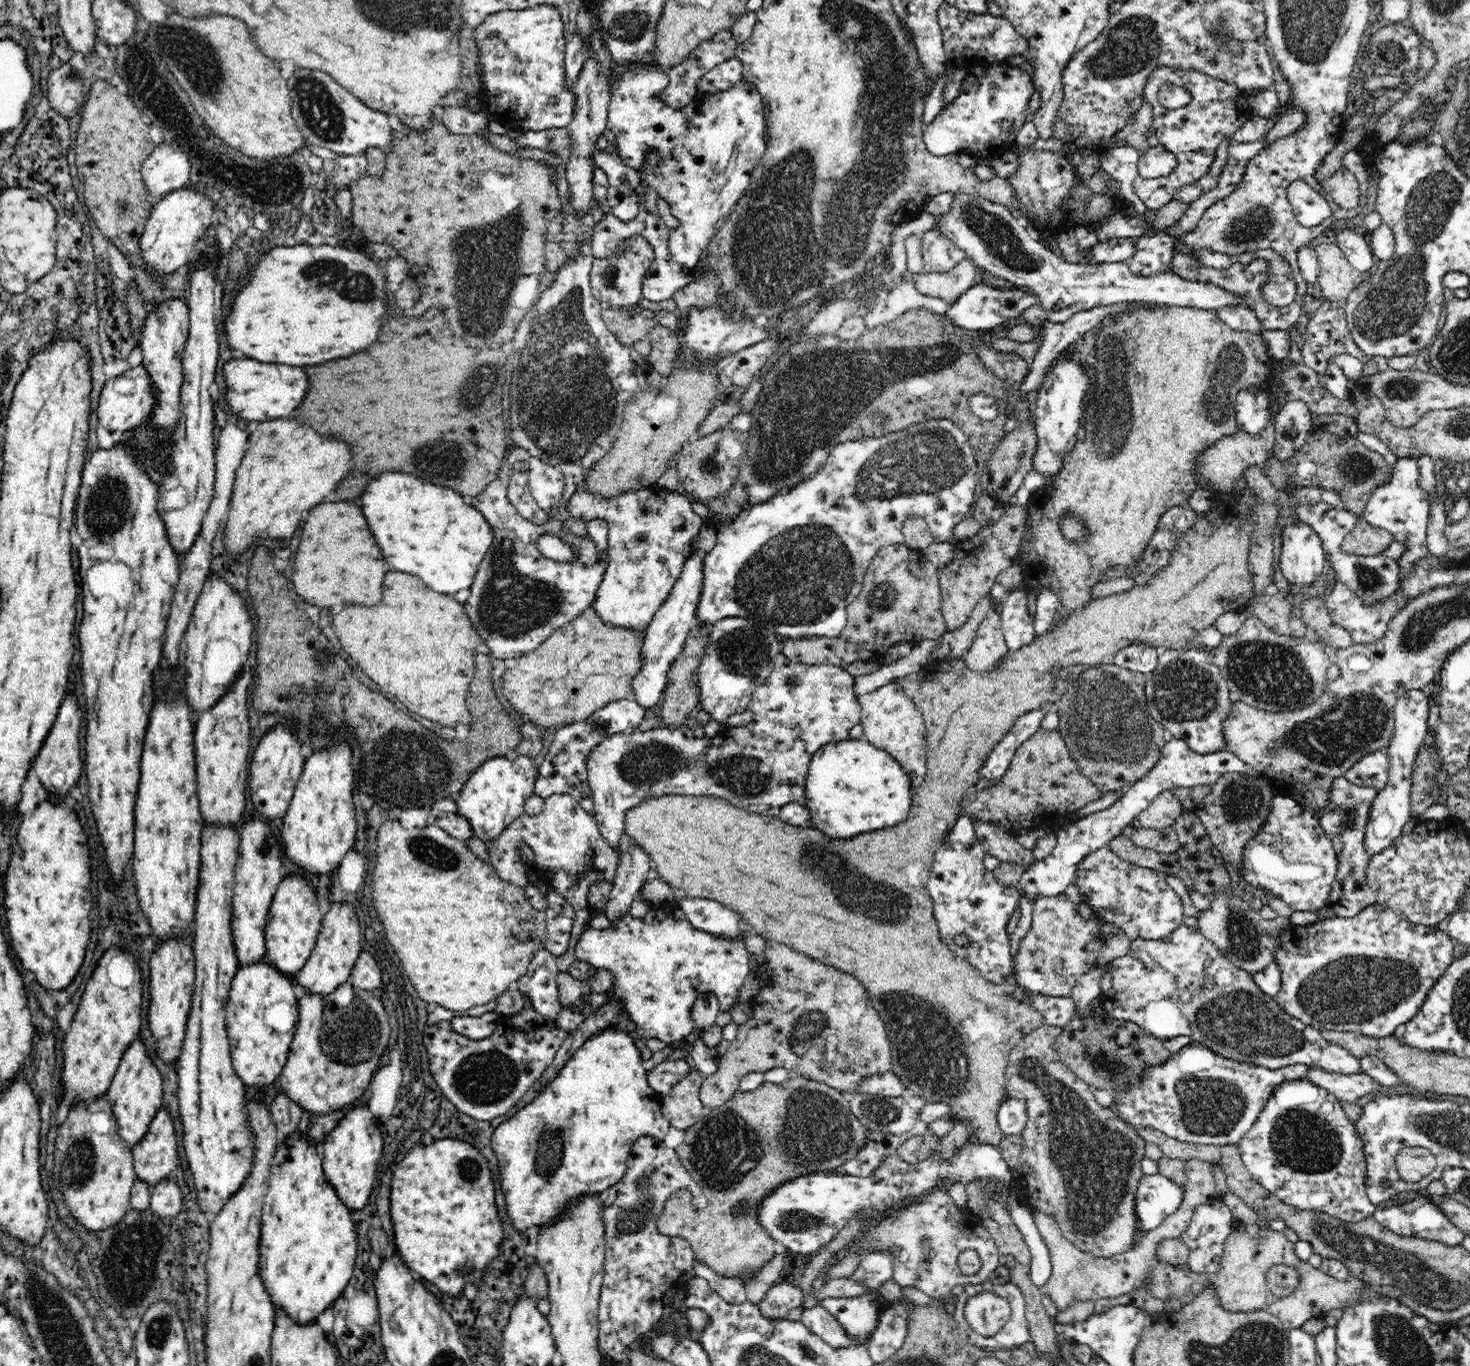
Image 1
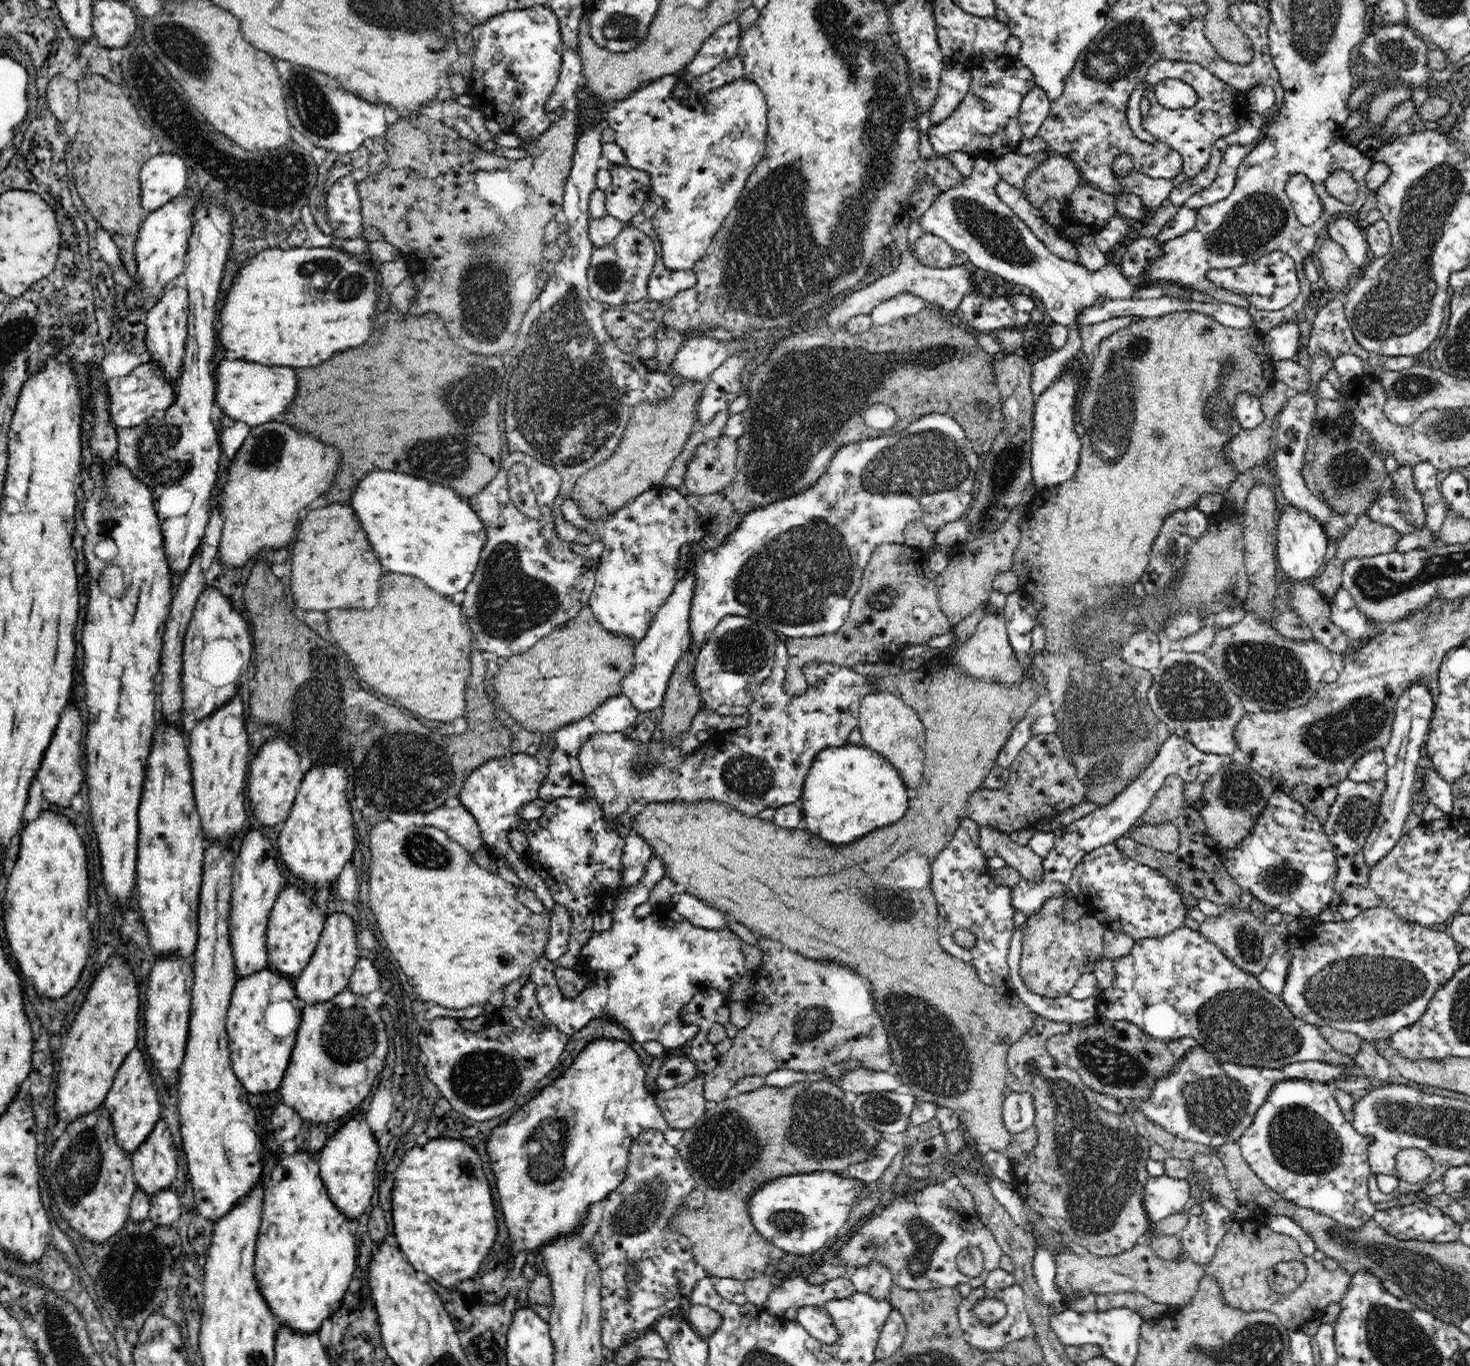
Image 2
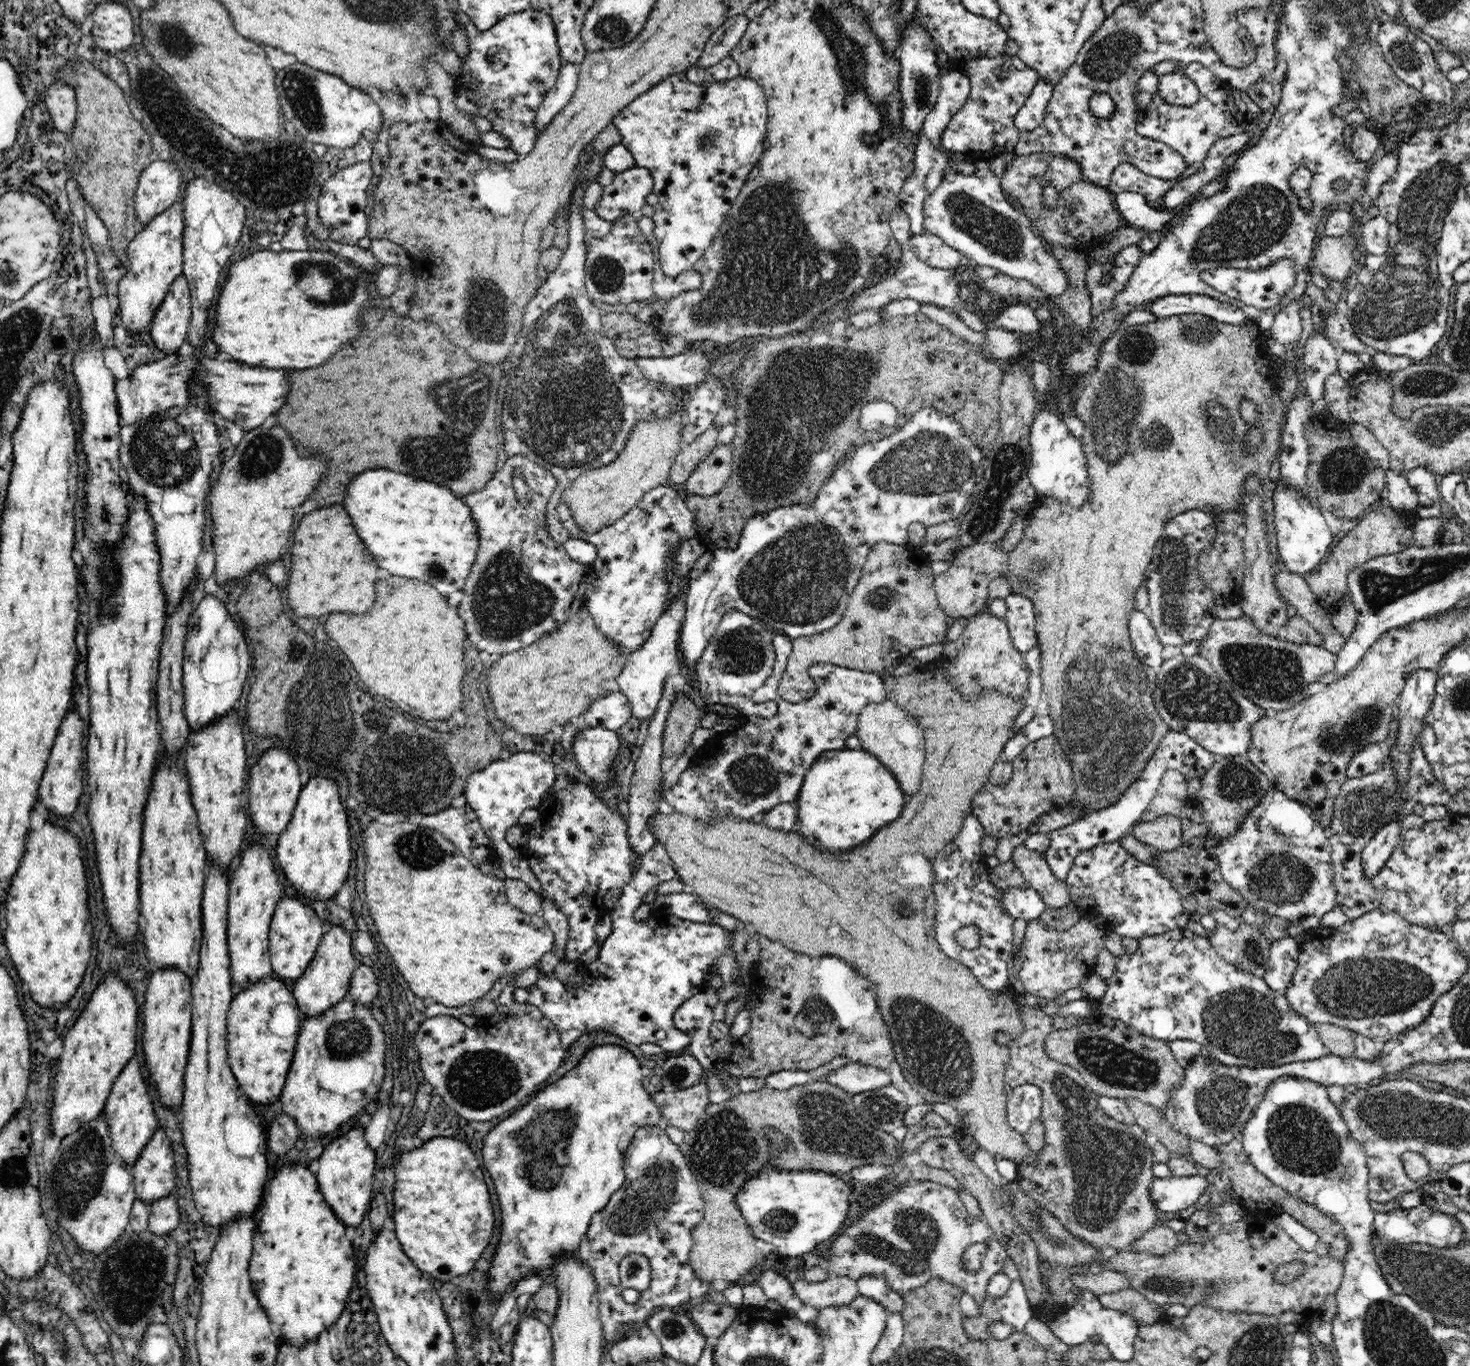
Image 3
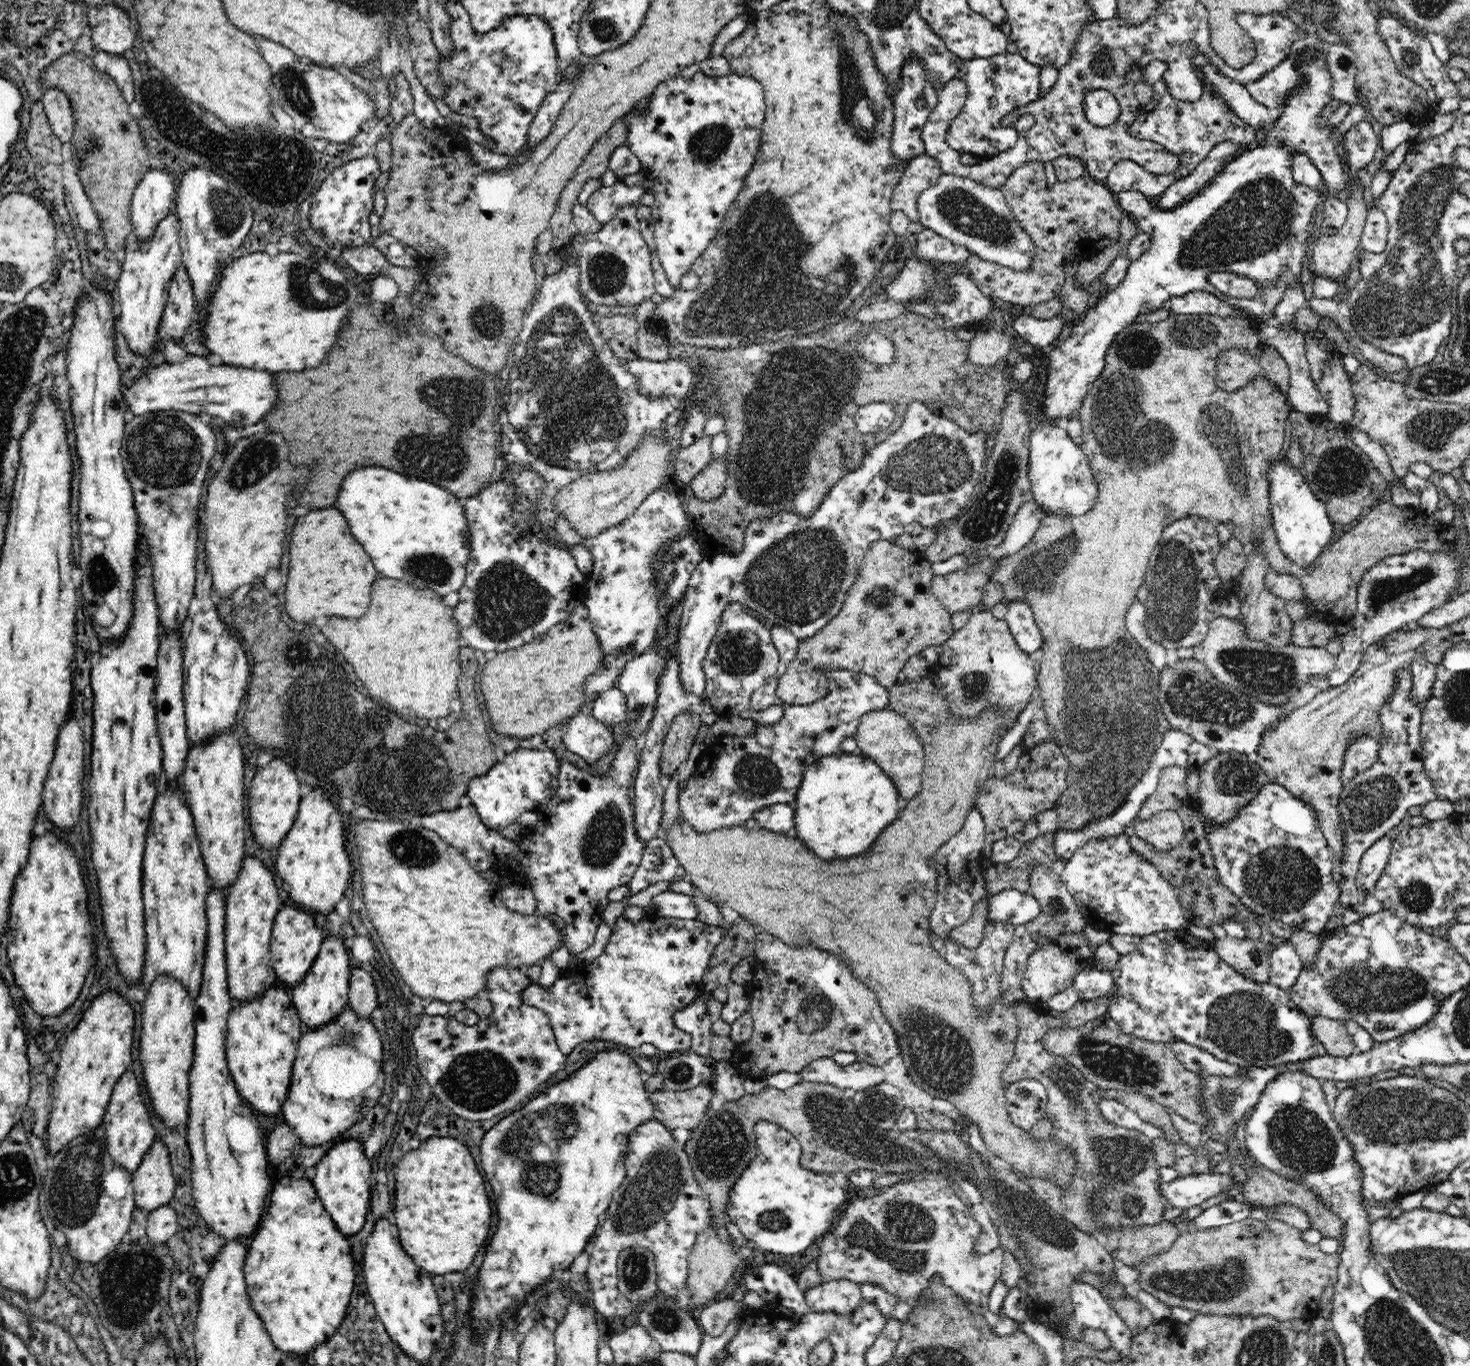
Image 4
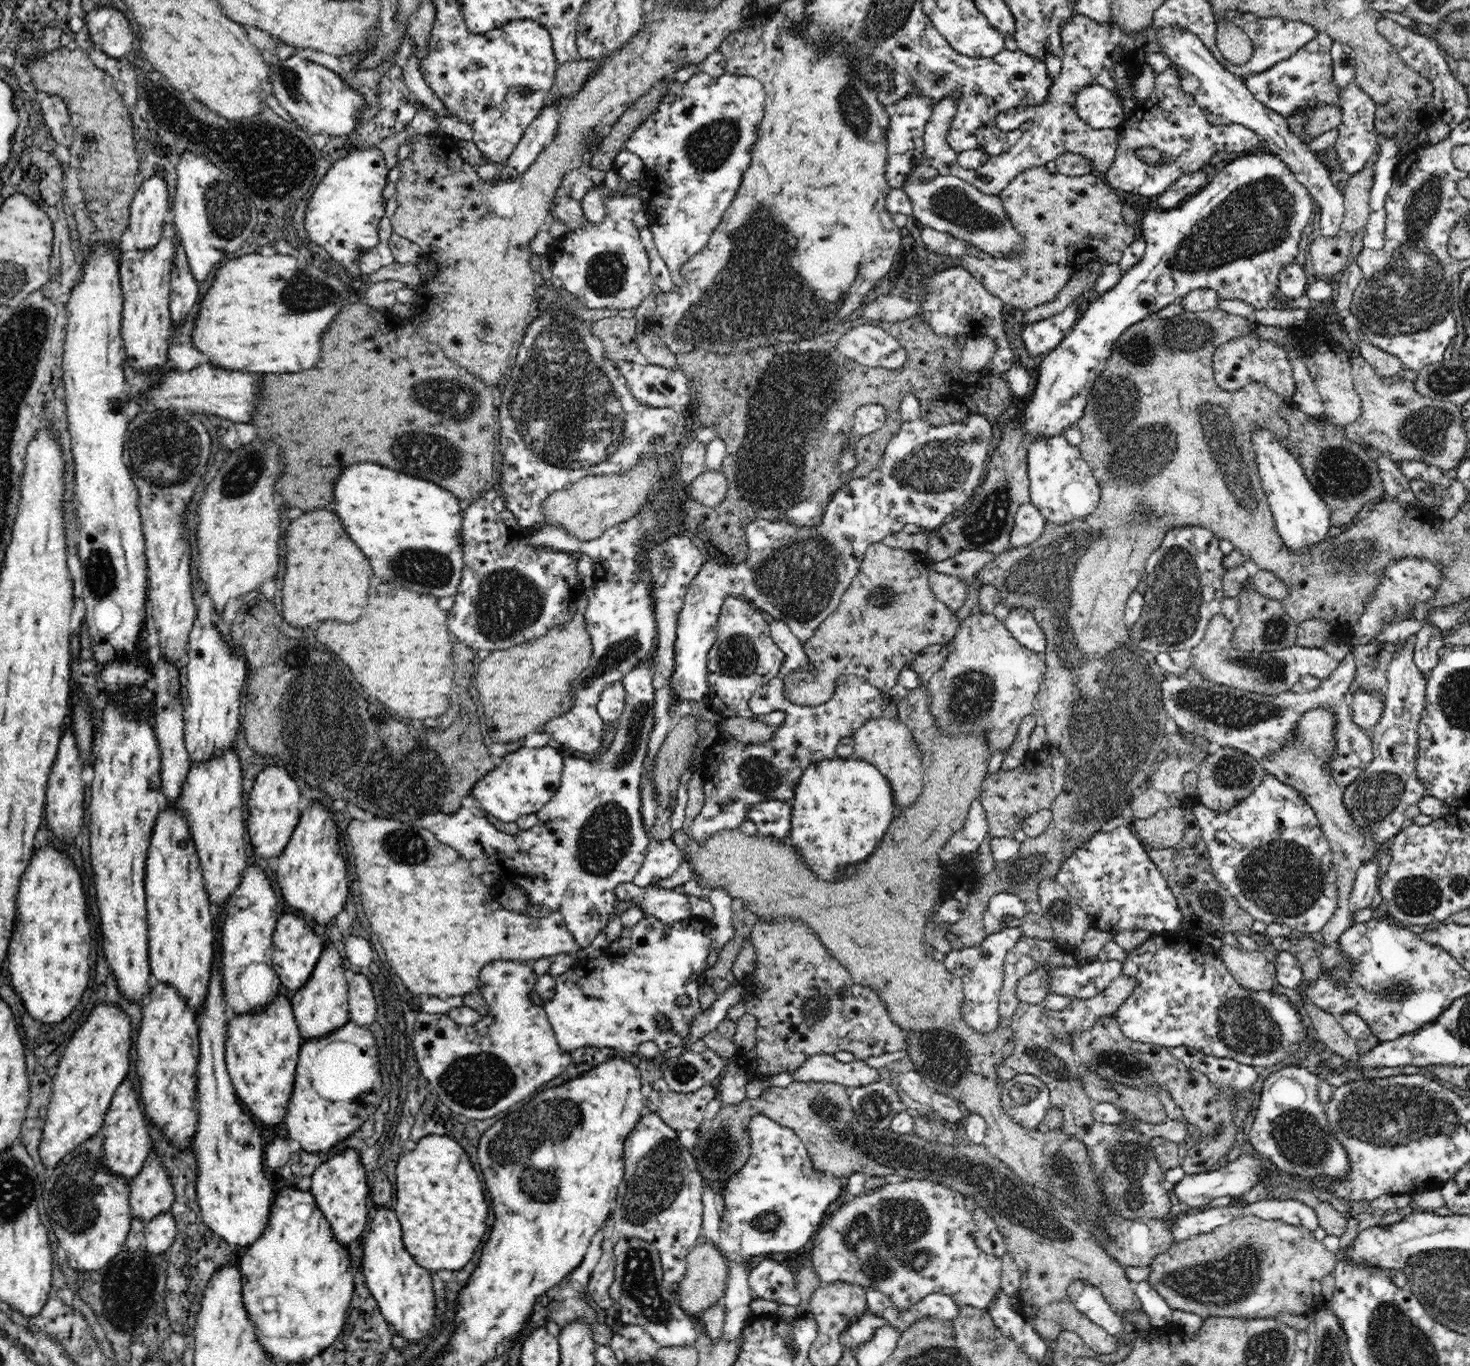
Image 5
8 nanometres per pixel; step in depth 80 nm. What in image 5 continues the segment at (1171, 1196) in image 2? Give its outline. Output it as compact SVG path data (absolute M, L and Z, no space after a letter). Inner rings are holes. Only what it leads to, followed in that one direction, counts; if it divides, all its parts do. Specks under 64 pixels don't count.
M1242 1154L1242 1158L1238 1157L1230 1163L1230 1166L1222 1166L1222 1170L1214 1169L1210 1172L1185 1175L1180 1182L1171 1186L1171 1190L1175 1192L1175 1196L1178 1197L1180 1202L1194 1209L1204 1206L1211 1200L1214 1200L1214 1198L1220 1198L1220 1196L1238 1197L1244 1194L1244 1192L1248 1192L1258 1182L1262 1182L1264 1178L1268 1178L1266 1172L1268 1170L1264 1166L1260 1166L1260 1160L1256 1160L1256 1158L1252 1158L1252 1156L1248 1156L1247 1154Z

